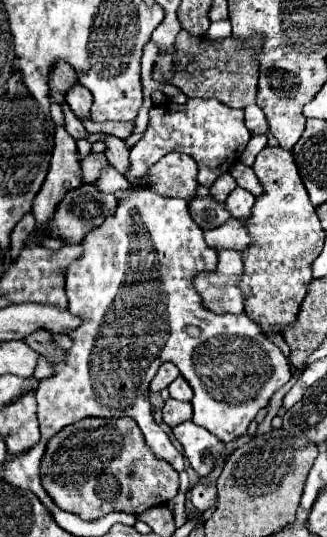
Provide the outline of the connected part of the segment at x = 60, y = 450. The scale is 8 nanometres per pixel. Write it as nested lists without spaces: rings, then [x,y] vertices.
[[[128,417],[84,419],[64,427],[64,431],[60,431],[56,437],[48,441],[40,473],[42,473],[42,485],[48,491],[48,495],[54,499],[54,503],[60,509],[78,515],[84,521],[96,521],[112,511],[140,515],[150,507],[164,505],[170,499],[174,499],[180,487],[178,473],[168,463],[156,461],[156,457],[152,457],[152,451],[148,449],[140,427],[136,425],[136,421]]]

